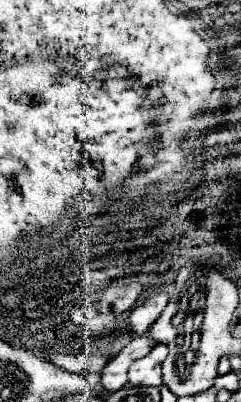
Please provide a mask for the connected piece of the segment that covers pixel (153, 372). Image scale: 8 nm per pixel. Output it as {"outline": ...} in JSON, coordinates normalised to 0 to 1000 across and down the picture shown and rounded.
{"outline":[[[660,853],[618,878],[618,888],[593,888],[585,898],[560,898],[560,908],[535,918],[535,958],[668,958],[668,903],[693,888],[693,858]]]}

